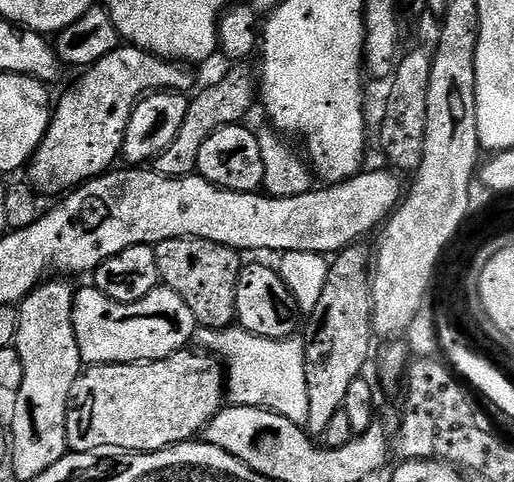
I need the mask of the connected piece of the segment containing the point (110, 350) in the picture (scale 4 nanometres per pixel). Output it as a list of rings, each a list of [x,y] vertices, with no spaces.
[[[92,287],[78,288],[73,295],[73,326],[79,355],[86,366],[130,365],[136,361],[158,361],[170,357],[172,353],[180,353],[186,348],[199,328],[195,315],[191,315],[191,307],[187,307],[175,291],[164,287],[153,289],[151,295],[135,303],[119,303]]]

